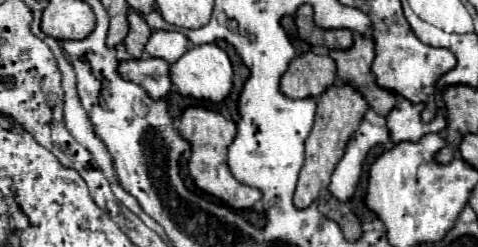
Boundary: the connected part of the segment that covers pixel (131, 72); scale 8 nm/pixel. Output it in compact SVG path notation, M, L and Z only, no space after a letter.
M145 56L139 60L125 60L119 64L117 74L123 80L141 84L141 88L145 88L153 100L161 100L171 90L169 64L161 58Z

